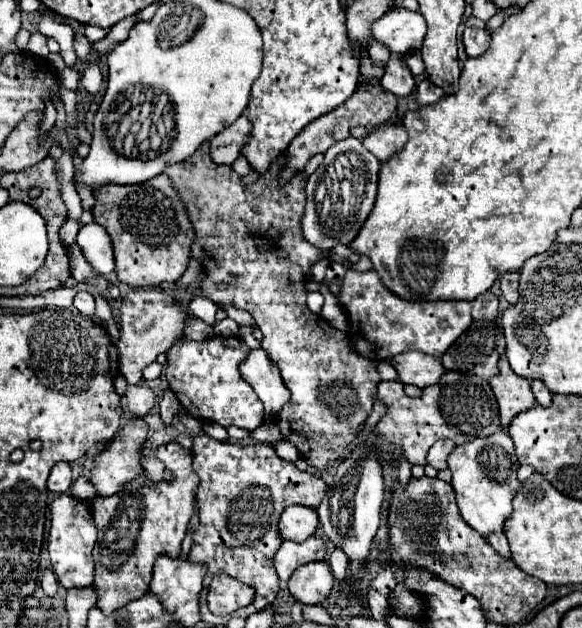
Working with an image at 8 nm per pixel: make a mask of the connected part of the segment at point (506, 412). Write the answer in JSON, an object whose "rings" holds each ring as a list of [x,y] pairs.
{"rings":[[[505,355],[499,361],[499,373],[489,379],[489,385],[491,385],[497,405],[499,405],[501,427],[507,427],[517,413],[527,411],[535,405],[531,381],[525,381],[523,377],[513,373]]]}

